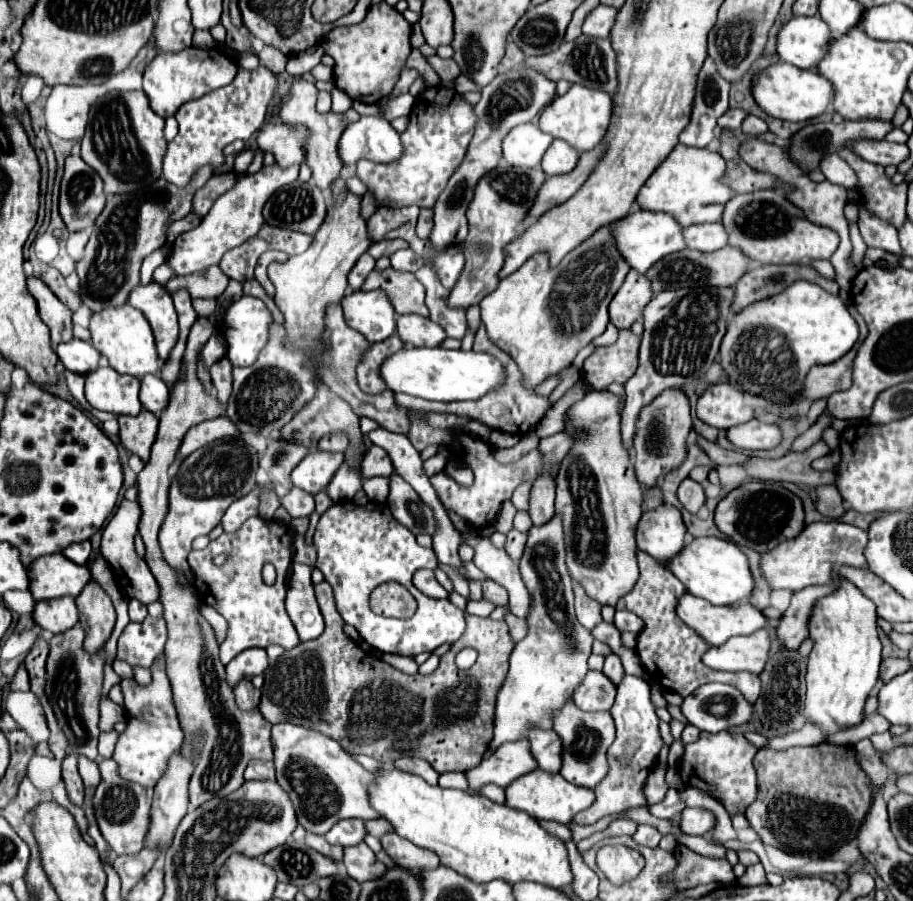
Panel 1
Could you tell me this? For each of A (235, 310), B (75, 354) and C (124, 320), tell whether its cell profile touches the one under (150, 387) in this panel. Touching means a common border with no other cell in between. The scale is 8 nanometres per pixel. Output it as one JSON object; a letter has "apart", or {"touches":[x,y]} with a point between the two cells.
{"A":"apart","B":"apart","C":{"touches":[149,373]}}

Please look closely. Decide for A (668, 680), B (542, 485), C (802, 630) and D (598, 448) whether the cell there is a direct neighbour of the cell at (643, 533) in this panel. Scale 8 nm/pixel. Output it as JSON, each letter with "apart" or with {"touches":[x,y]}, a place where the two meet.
{"A":{"touches":[652,557]},"B":"apart","C":"apart","D":{"touches":[636,530]}}

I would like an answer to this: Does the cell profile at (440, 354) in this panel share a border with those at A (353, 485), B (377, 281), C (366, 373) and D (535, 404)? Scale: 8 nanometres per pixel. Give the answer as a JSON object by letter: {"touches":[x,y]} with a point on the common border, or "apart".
{"A":"apart","B":"apart","C":{"touches":[382,364]},"D":{"touches":[463,400]}}

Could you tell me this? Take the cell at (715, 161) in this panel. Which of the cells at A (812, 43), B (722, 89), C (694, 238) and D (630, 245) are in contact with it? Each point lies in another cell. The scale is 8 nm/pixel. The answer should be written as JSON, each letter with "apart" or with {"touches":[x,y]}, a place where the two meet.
{"A":"apart","B":{"touches":[694,146]},"C":{"touches":[702,223]},"D":{"touches":[663,212]}}

